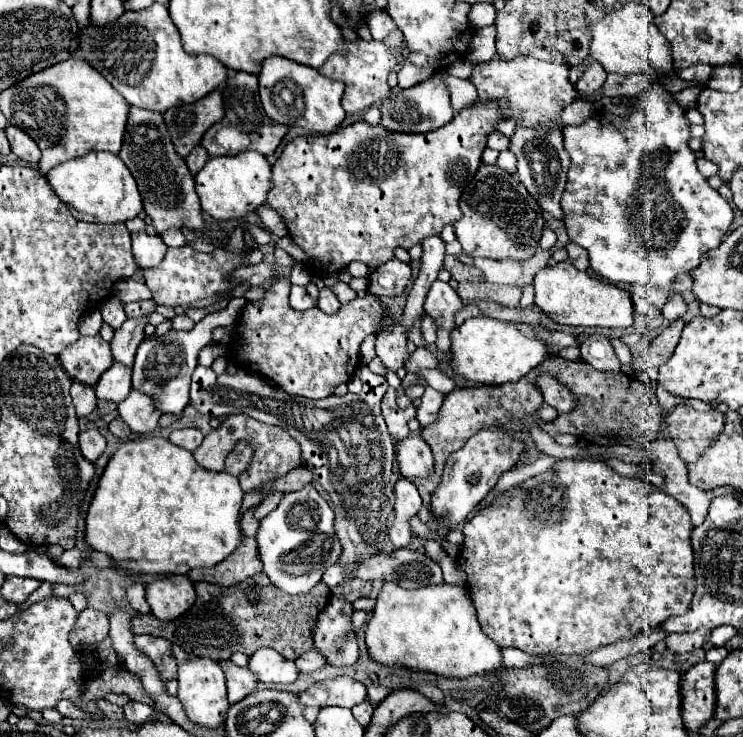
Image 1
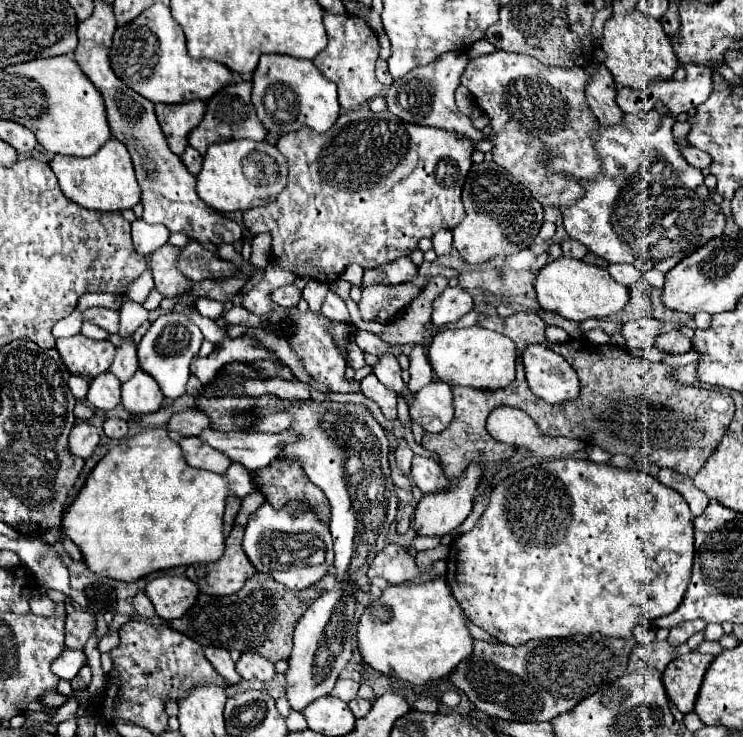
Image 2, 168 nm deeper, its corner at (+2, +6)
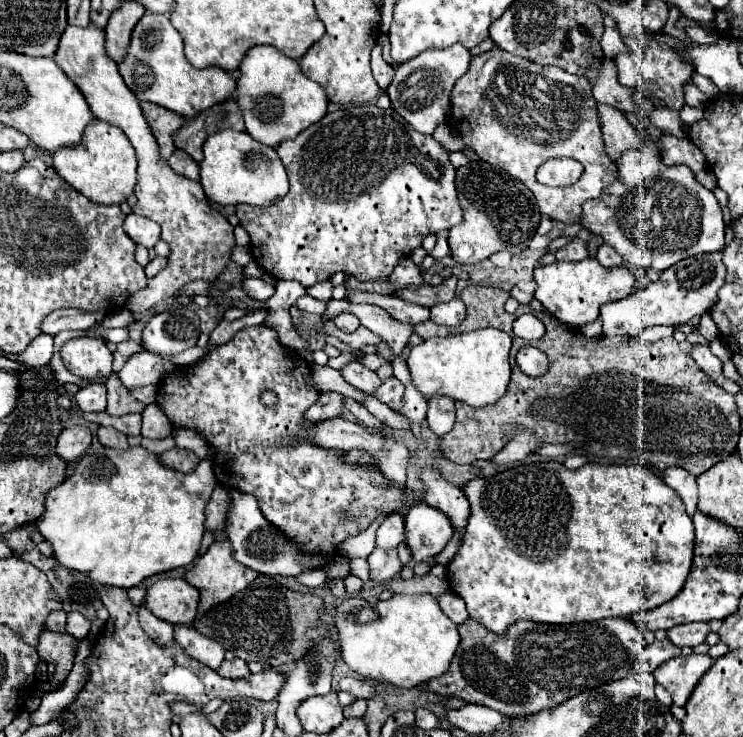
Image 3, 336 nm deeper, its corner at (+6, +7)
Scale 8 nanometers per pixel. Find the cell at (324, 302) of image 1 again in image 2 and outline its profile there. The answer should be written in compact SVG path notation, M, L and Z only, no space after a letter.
M334 293L326 295L326 301L322 305L322 315L332 319L332 321L340 321L340 323L350 321L350 313L348 313L346 303L338 295L334 295Z

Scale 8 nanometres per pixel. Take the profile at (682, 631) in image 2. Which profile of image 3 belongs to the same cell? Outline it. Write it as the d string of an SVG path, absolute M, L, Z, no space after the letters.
M690 622L690 624L682 624L682 626L674 626L670 628L666 634L668 634L668 640L680 648L684 646L698 646L704 642L706 634L710 632L710 626L706 622Z

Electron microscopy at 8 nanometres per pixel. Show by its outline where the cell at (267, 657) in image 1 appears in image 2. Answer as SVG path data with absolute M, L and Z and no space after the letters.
M244 653L238 661L236 661L236 671L242 679L250 681L250 679L260 679L260 681L270 681L274 677L274 665L272 661L260 657L260 655L250 655Z

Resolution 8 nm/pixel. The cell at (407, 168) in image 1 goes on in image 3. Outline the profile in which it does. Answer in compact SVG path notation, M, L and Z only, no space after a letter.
M362 104L362 106L350 106L350 108L342 108L336 112L330 112L324 116L322 122L316 122L314 126L306 128L302 134L298 134L294 140L284 140L278 144L276 148L282 164L286 166L288 178L290 178L290 192L280 198L278 202L274 202L268 208L250 208L250 206L236 206L236 216L240 220L240 226L246 228L246 232L250 234L250 254L254 258L254 262L266 270L268 274L272 274L276 280L298 280L304 288L314 286L316 282L324 282L328 280L332 274L336 272L344 272L344 274L352 274L360 280L376 280L376 278L386 278L392 274L394 266L410 256L412 250L416 250L424 236L428 234L438 234L438 232L446 232L452 226L462 222L462 208L458 204L456 198L456 186L454 186L454 176L456 176L456 168L450 162L450 152L438 144L432 136L422 134L418 130L414 130L412 126L406 124L406 120L402 120L402 116L388 108L382 110L374 104Z

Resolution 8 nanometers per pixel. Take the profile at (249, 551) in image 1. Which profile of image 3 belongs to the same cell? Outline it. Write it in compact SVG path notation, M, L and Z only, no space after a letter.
M224 538L220 542L214 542L208 552L204 556L200 556L186 572L186 582L190 582L192 586L196 586L200 590L200 606L198 606L198 614L204 614L210 606L224 602L228 598L232 598L238 590L244 590L254 578L258 576L258 572L242 566L240 562L234 560L232 556L232 546L230 540Z

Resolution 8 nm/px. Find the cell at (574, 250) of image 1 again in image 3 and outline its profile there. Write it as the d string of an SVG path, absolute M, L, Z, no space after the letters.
M574 238L574 240L568 242L564 248L556 250L556 260L568 260L568 262L574 262L574 260L584 260L586 256L588 256L586 242L580 240L580 238Z

